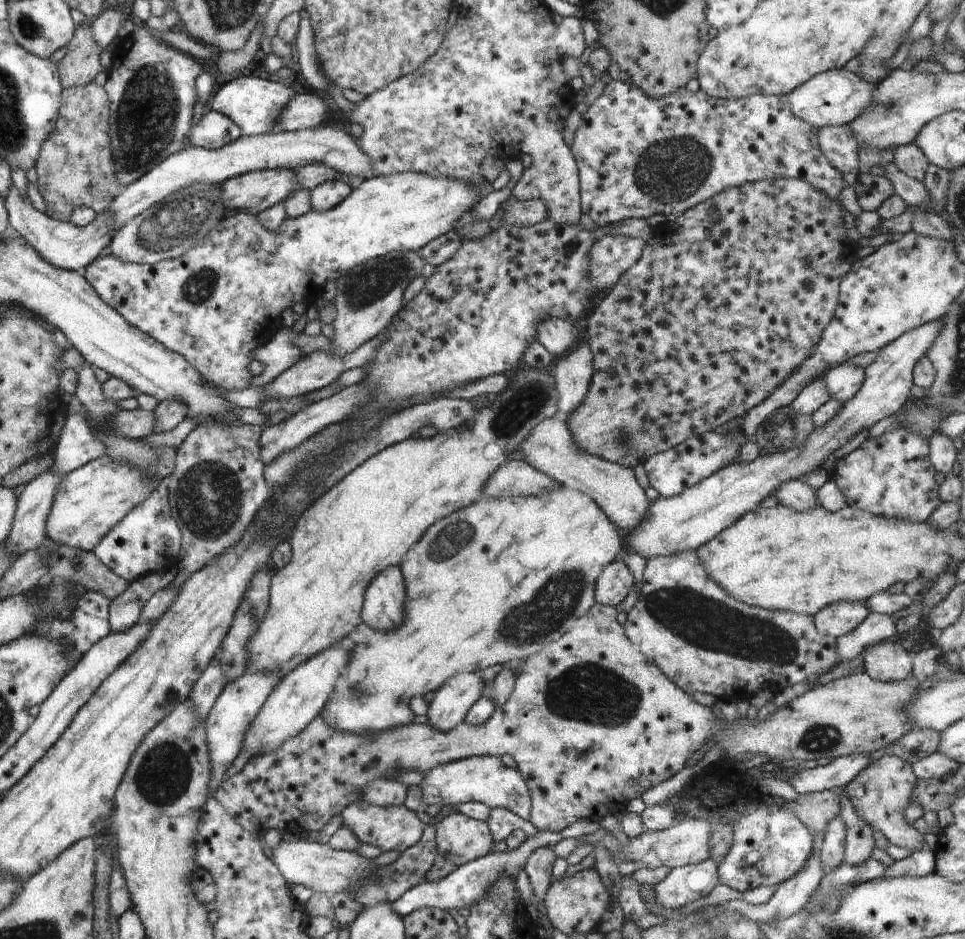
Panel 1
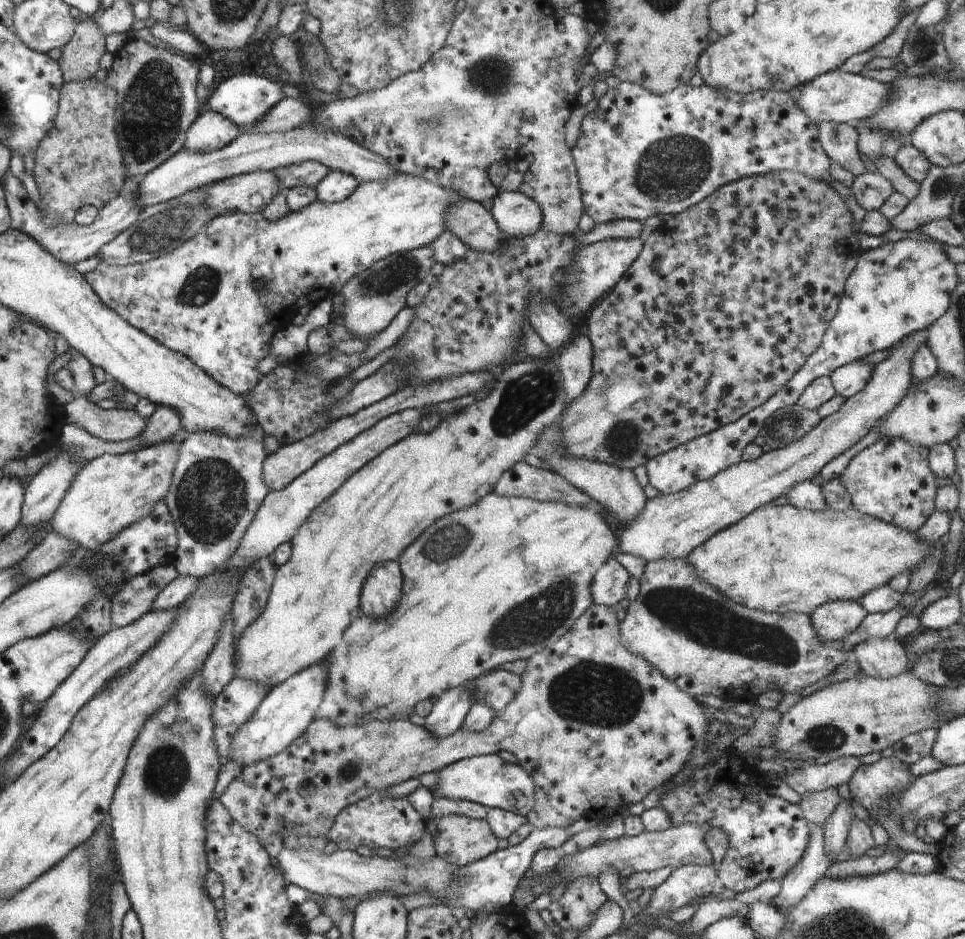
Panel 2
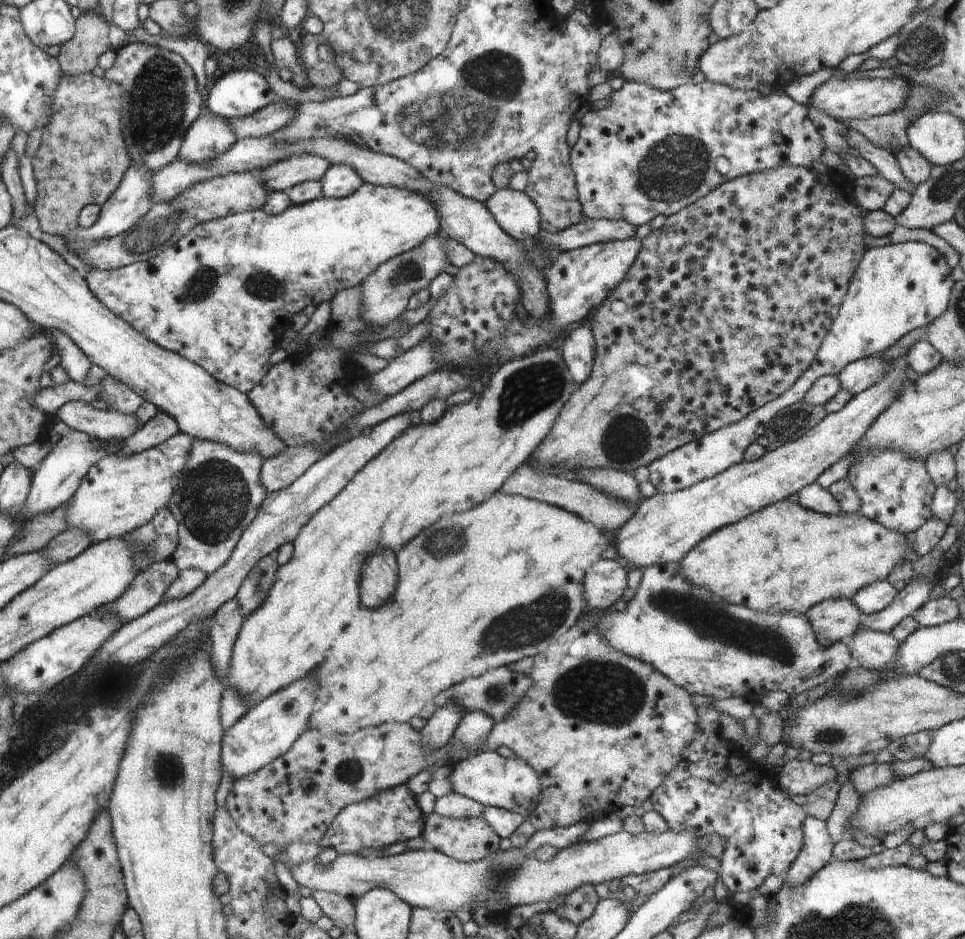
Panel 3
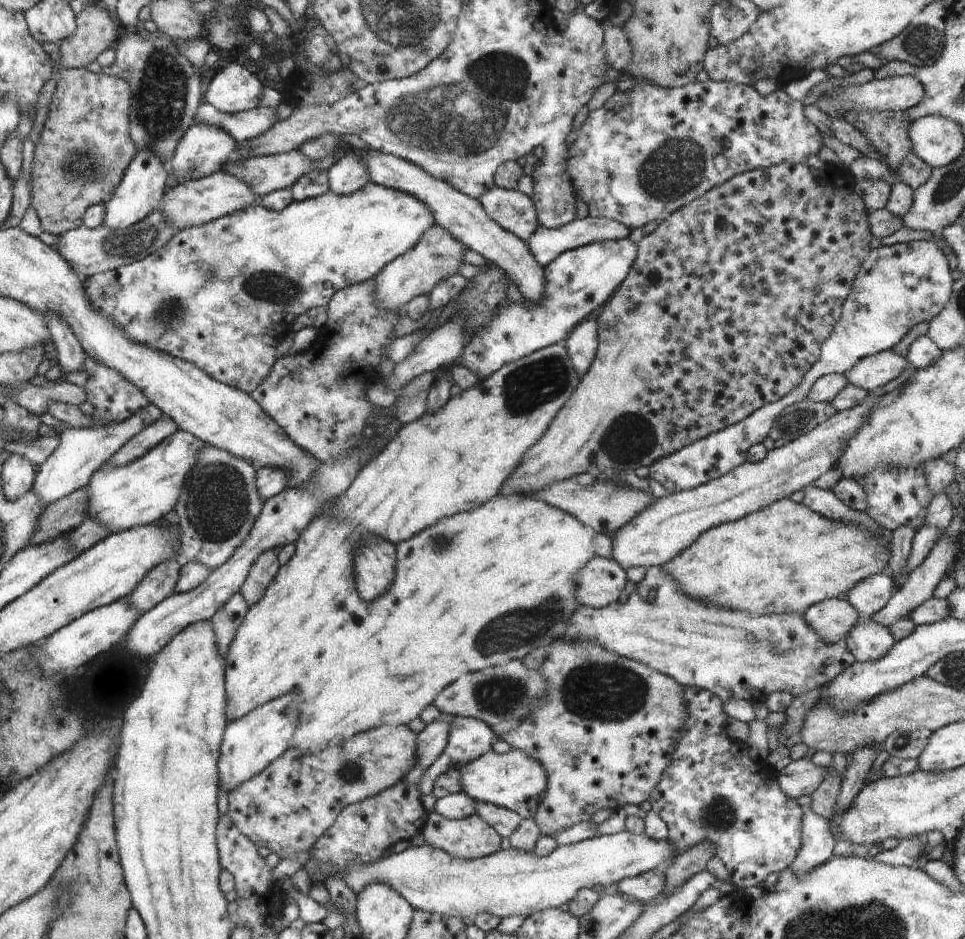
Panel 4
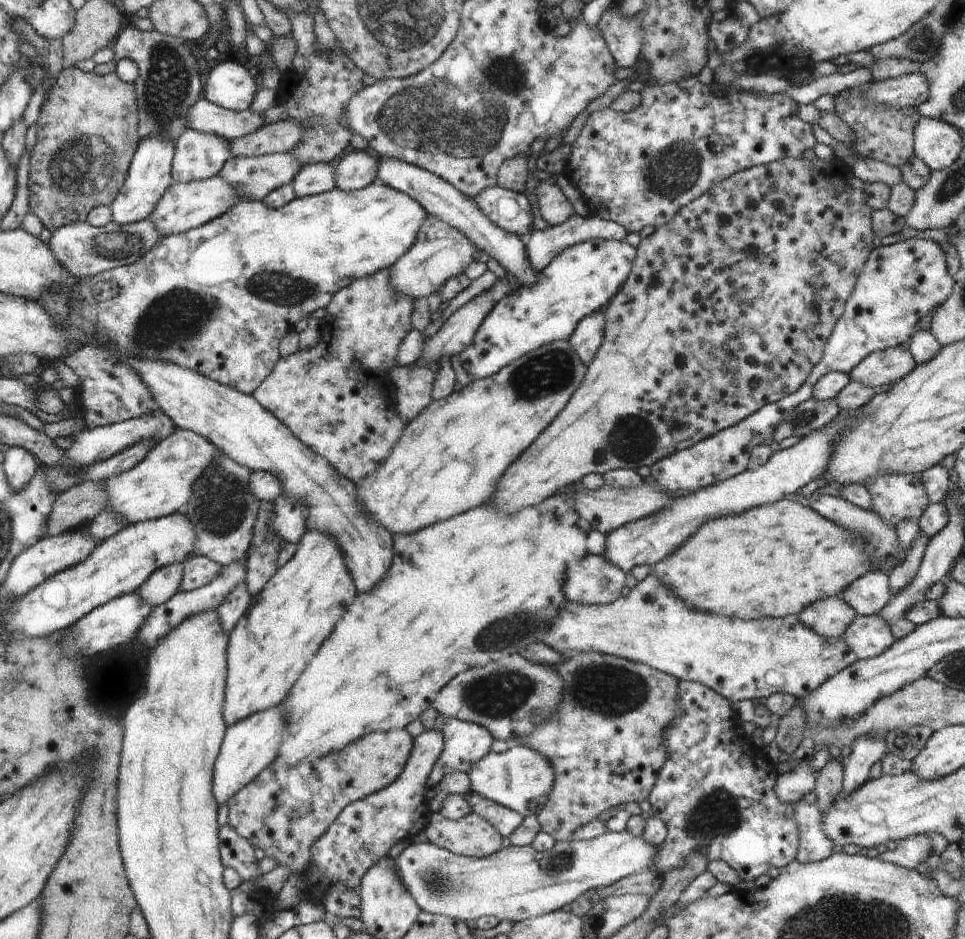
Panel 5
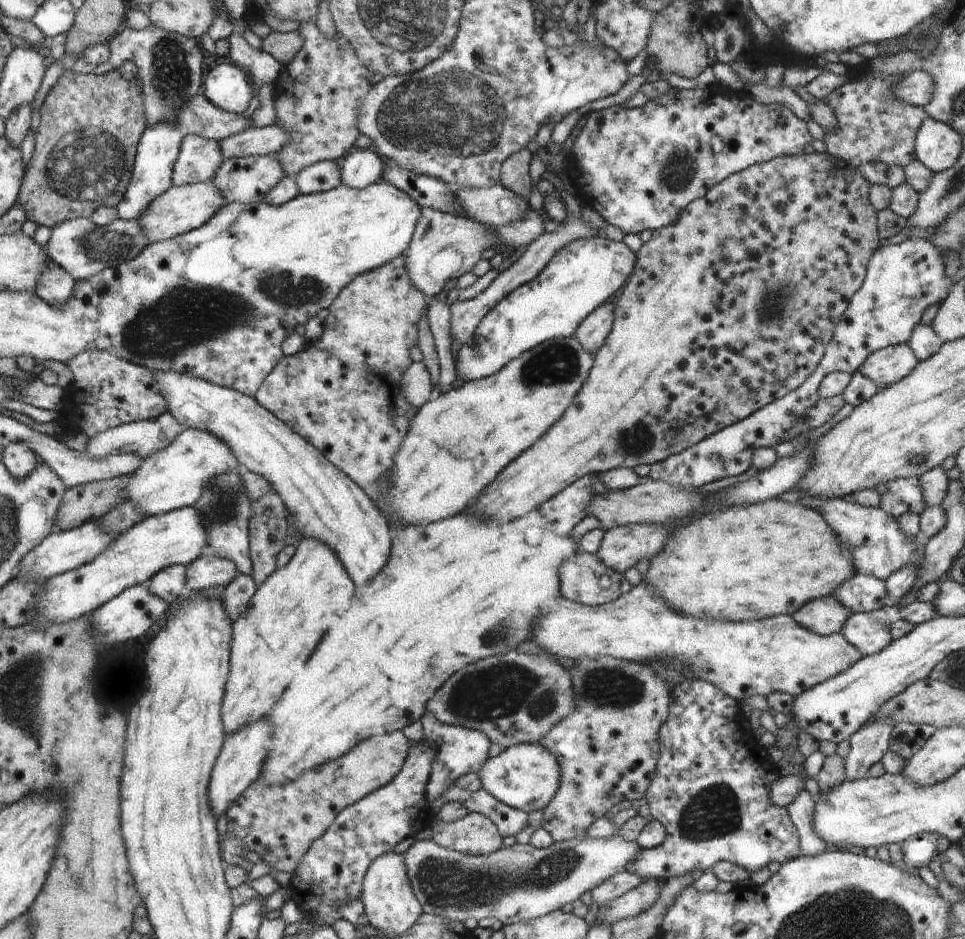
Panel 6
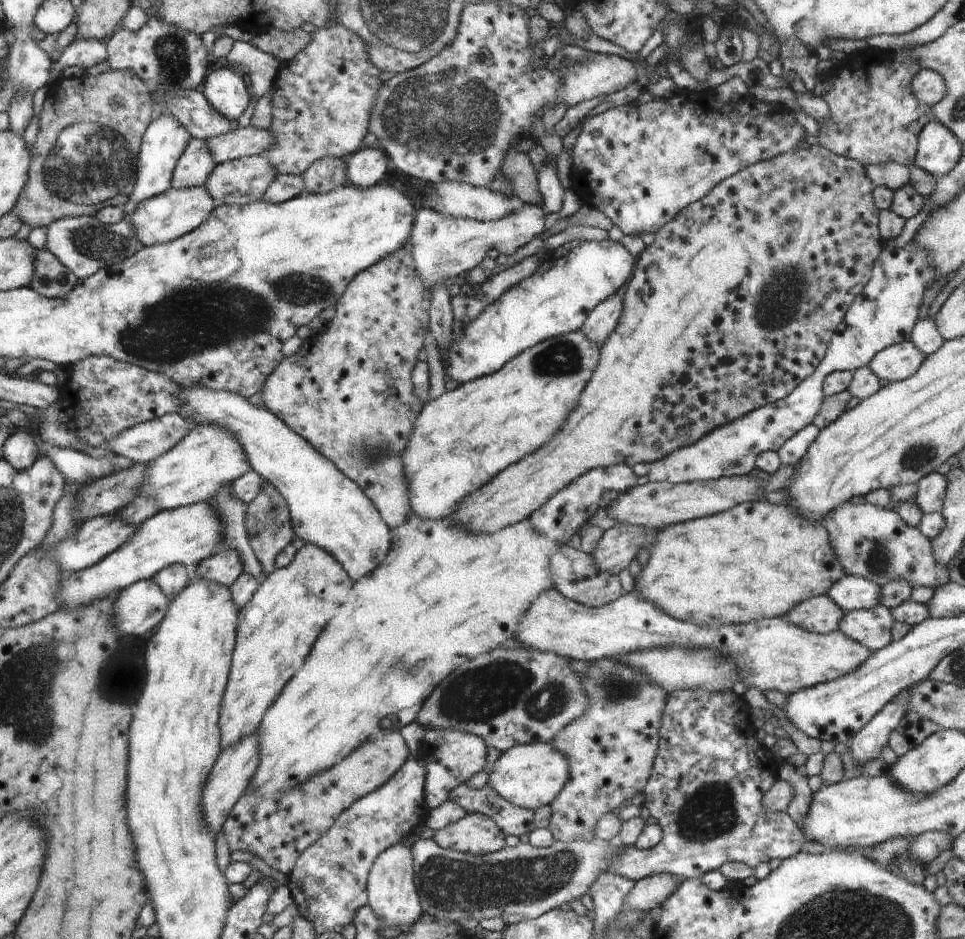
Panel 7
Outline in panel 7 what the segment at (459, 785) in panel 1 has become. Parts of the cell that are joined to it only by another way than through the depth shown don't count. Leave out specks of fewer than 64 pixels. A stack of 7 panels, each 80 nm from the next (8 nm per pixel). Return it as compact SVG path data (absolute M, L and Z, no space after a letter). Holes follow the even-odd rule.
M550 743L521 744L509 748L489 766L489 784L504 800L535 811L558 796L570 776L570 761Z

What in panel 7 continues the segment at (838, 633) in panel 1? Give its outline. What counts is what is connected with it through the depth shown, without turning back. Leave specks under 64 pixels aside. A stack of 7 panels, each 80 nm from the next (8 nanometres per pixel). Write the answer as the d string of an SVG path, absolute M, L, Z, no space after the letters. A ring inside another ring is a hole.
M818 595L789 610L784 616L790 624L811 633L829 633L839 629L845 612L826 595Z

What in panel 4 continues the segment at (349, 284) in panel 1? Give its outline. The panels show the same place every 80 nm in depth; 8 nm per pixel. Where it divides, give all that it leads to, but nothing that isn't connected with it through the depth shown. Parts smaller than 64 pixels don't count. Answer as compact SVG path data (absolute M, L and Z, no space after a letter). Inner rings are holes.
M434 223L413 249L386 265L374 278L377 305L383 309L404 309L405 304L412 298L430 295L432 288L440 280L458 274L460 266L465 262L466 250L468 248L462 241L454 238L443 226Z

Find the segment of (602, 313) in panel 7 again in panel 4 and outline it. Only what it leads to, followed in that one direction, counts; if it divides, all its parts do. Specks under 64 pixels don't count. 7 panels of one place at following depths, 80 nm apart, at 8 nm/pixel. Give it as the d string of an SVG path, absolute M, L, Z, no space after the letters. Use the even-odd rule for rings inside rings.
M597 319L584 320L573 328L564 344L578 378L581 378L590 368L591 362L594 360L599 343L597 330Z

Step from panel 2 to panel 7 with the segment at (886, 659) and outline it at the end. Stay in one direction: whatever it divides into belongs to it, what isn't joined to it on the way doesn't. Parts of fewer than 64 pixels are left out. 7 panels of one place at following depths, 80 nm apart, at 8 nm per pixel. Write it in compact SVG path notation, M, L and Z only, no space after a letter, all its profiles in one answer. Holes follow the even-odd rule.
M878 603L868 610L848 611L842 617L839 629L874 652L890 644L894 621L891 610Z

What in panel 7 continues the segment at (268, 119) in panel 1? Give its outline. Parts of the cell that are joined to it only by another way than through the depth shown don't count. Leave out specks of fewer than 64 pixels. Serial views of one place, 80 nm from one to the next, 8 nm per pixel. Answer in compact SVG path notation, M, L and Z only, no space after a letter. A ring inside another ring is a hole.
M218 68L208 78L203 90L204 96L215 109L225 117L236 121L250 104L250 96L240 76L232 68Z

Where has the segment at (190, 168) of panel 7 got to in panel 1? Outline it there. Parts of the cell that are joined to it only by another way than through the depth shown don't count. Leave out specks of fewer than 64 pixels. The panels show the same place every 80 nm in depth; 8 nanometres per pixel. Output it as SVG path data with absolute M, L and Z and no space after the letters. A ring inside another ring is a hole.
M207 109L188 137L192 147L219 149L238 141L244 131L228 115Z

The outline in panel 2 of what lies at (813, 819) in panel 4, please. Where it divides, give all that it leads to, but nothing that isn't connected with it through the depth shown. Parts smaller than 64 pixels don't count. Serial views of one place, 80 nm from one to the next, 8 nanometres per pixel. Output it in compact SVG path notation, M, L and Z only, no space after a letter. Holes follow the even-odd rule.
M809 824L808 846L794 868L782 878L782 888L770 904L780 912L791 909L816 881L826 876L833 863L825 849L823 825Z

